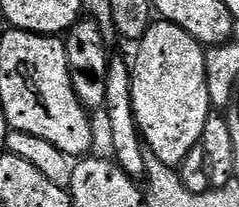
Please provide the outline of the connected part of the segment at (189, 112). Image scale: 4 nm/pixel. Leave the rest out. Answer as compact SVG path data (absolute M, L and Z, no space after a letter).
M157 20L136 43L137 59L132 59L133 111L137 131L148 153L163 164L177 168L191 152L201 145L203 124L207 124L211 107L207 92L205 50L183 28L173 22Z

